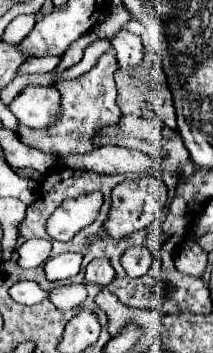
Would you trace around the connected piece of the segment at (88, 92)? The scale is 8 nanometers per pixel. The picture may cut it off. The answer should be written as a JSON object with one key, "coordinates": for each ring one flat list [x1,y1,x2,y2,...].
{"coordinates":[[104,53,96,65,70,81,58,81,56,89,60,91,60,111,56,115,56,121,50,127,44,129,28,129,18,123,18,139,34,149,40,149,42,153,64,157,70,153,90,153,92,137,94,133,110,123,116,123,120,119,120,109,116,105,116,87,114,87,114,73,116,73,116,55]]}

